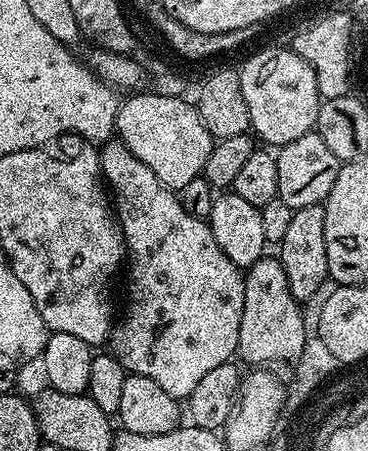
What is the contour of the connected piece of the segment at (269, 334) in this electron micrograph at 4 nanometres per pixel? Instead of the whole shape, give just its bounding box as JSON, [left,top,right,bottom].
[237,256,305,367]

